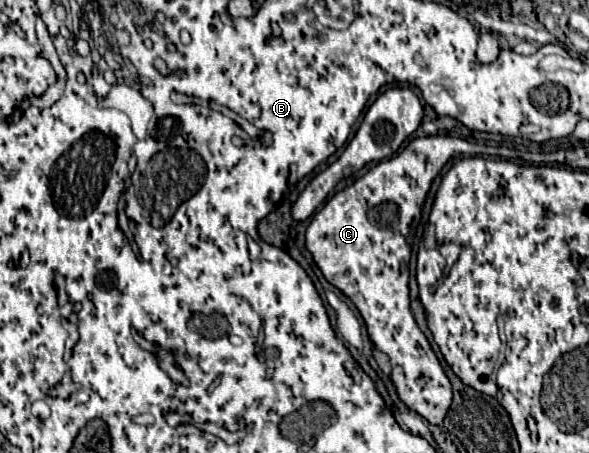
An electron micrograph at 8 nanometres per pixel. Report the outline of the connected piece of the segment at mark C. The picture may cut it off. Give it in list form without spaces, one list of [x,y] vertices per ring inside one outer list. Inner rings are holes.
[[[425,136],[411,140],[401,152],[395,156],[379,162],[373,166],[363,178],[359,178],[355,184],[347,186],[345,190],[337,192],[311,220],[307,226],[307,250],[313,254],[315,264],[321,268],[323,276],[337,286],[345,296],[353,300],[353,304],[359,308],[369,338],[373,340],[373,346],[381,352],[385,352],[391,358],[393,366],[393,382],[401,396],[401,400],[427,418],[431,424],[441,424],[451,400],[453,400],[453,386],[449,378],[445,376],[439,358],[431,350],[429,340],[419,330],[411,310],[409,310],[409,260],[411,260],[411,244],[407,244],[407,236],[411,230],[411,224],[415,218],[421,216],[427,192],[431,188],[433,178],[439,174],[439,170],[447,164],[449,158],[459,154],[483,154],[483,156],[501,156],[499,148],[479,145],[461,138],[451,136]]]

